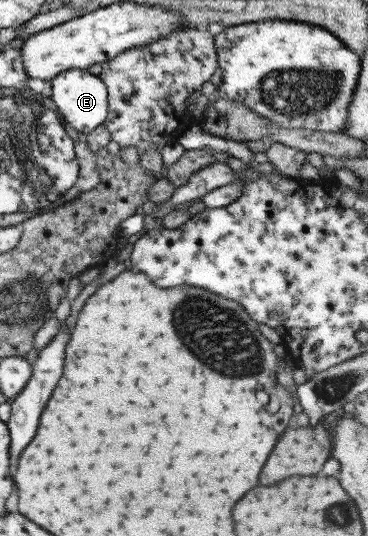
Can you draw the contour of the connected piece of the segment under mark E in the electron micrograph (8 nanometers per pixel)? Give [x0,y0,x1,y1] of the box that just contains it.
[51,69,108,133]

